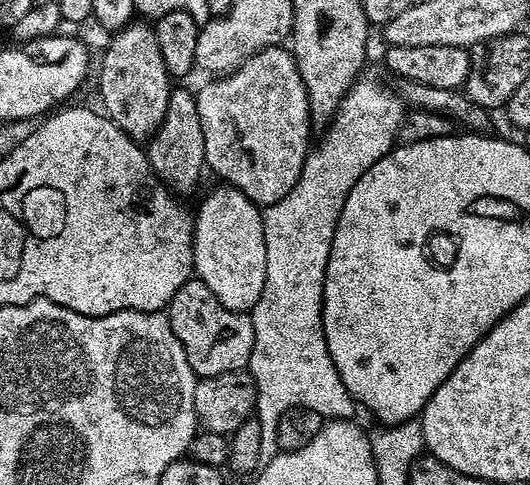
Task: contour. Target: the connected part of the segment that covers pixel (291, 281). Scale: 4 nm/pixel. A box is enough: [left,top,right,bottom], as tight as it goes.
[247,77,405,466]

